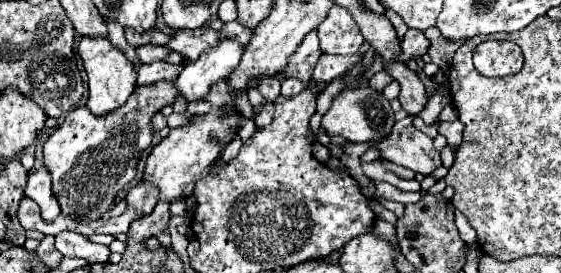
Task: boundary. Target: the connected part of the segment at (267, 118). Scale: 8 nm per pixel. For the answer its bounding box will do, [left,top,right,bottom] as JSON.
[253,105,274,129]

